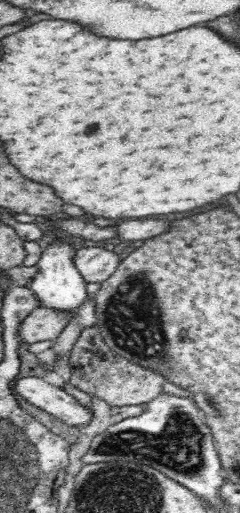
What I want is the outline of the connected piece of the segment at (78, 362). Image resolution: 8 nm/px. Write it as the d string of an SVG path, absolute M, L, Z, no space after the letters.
M97 326L82 329L78 340L69 352L71 367L70 383L90 396L97 397L110 407L142 405L153 401L163 392L165 376L162 373L141 367L115 353L99 334Z

